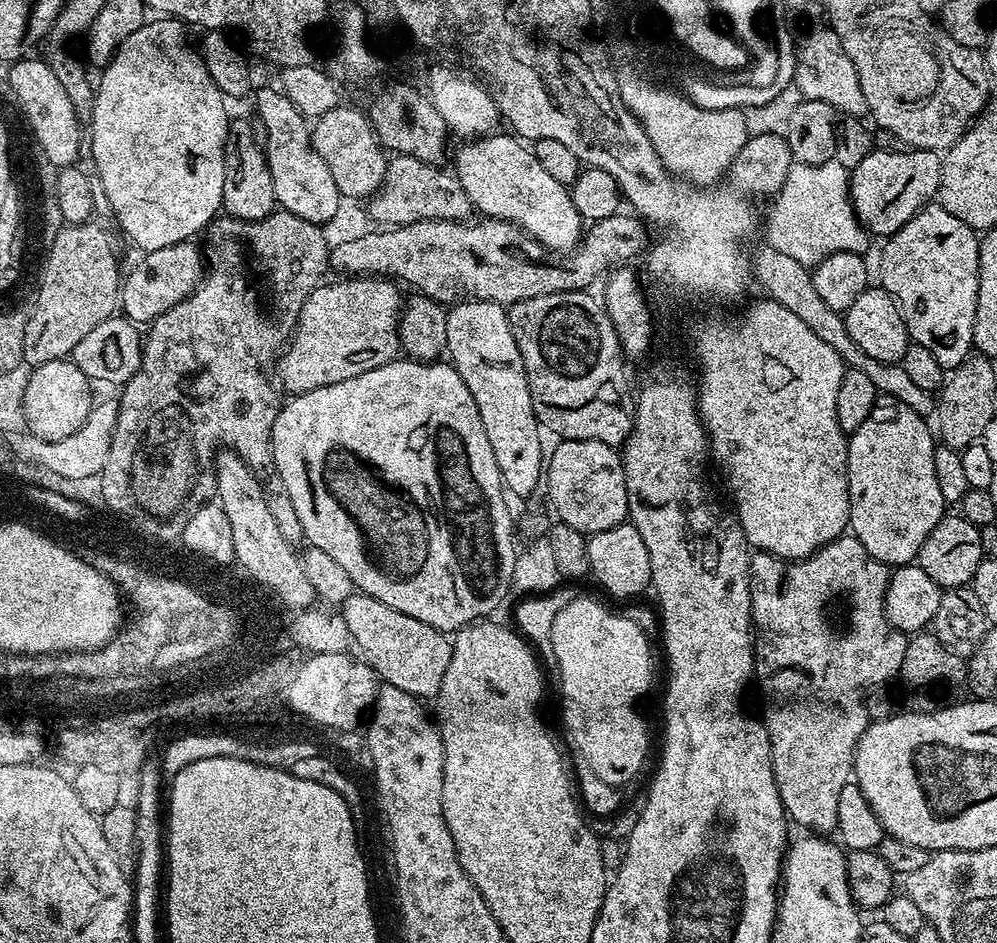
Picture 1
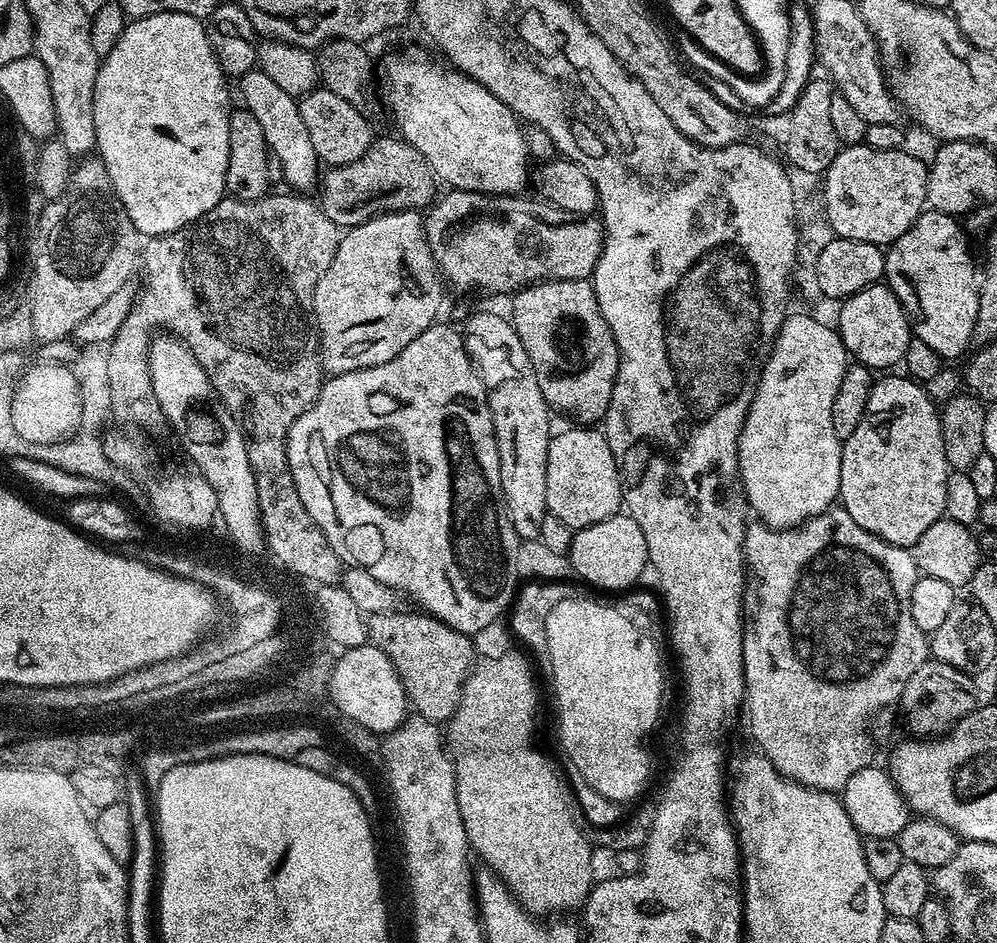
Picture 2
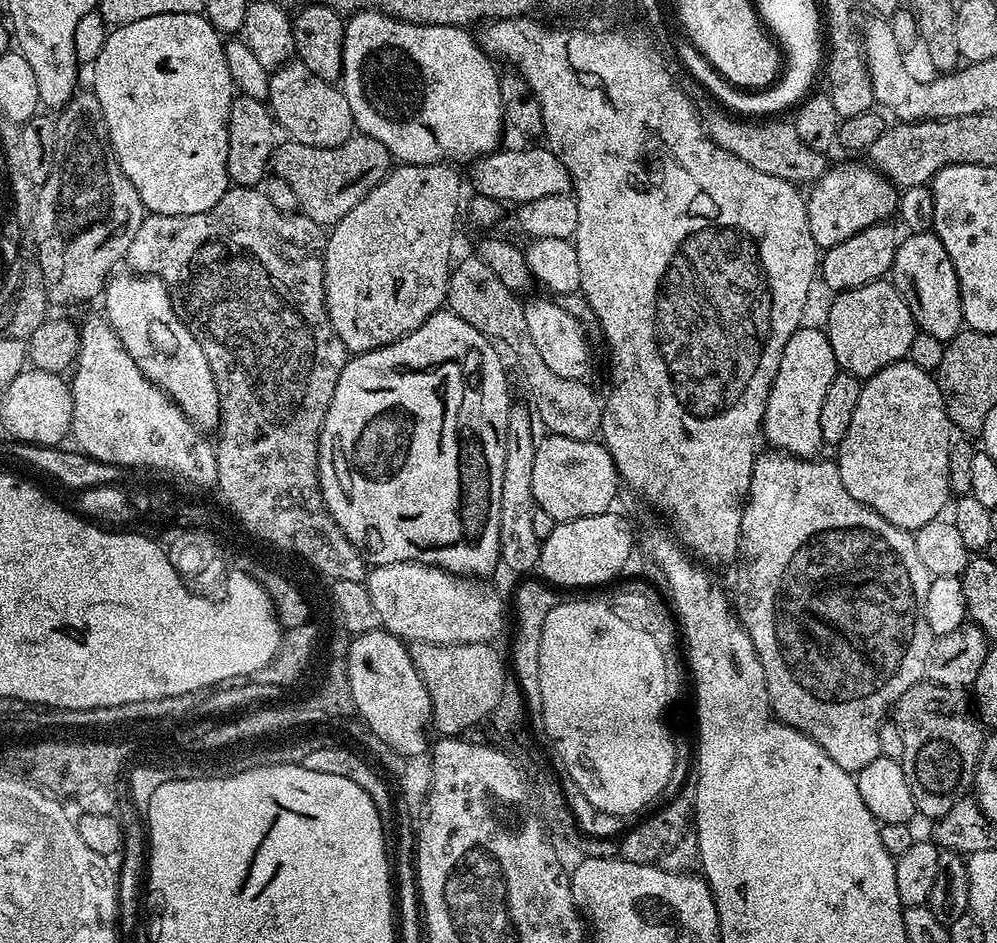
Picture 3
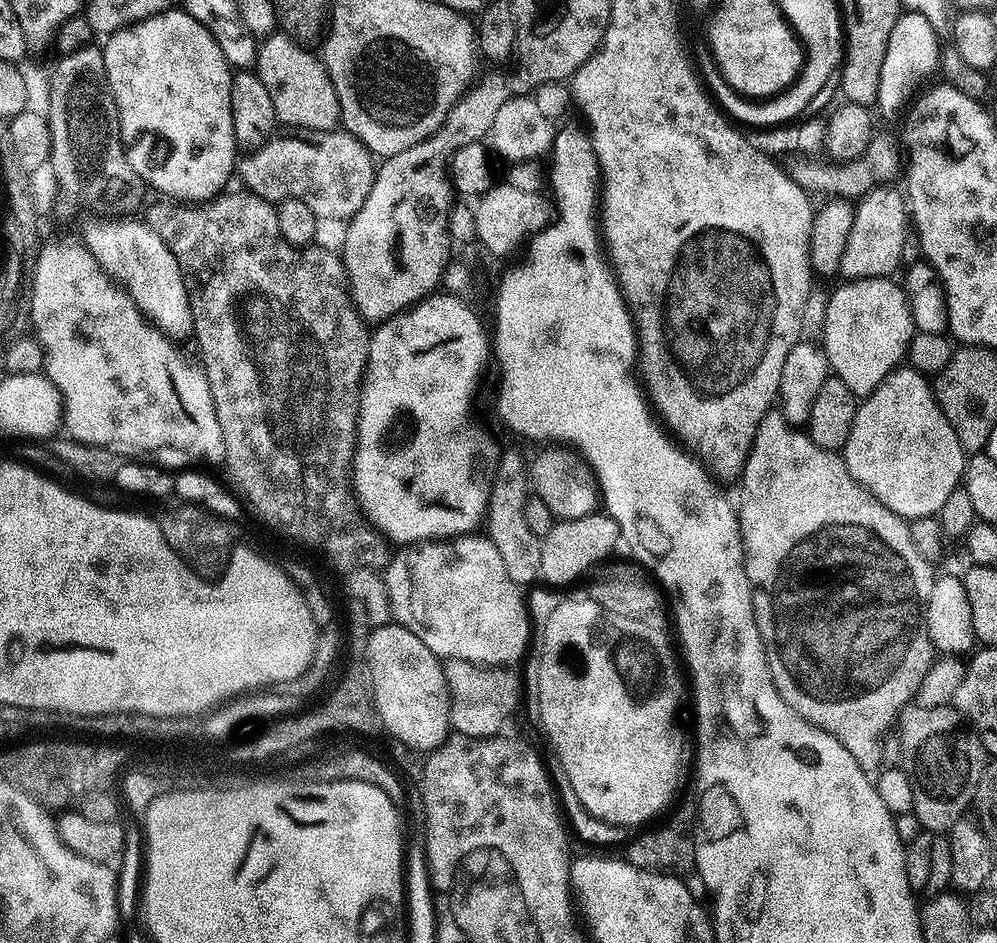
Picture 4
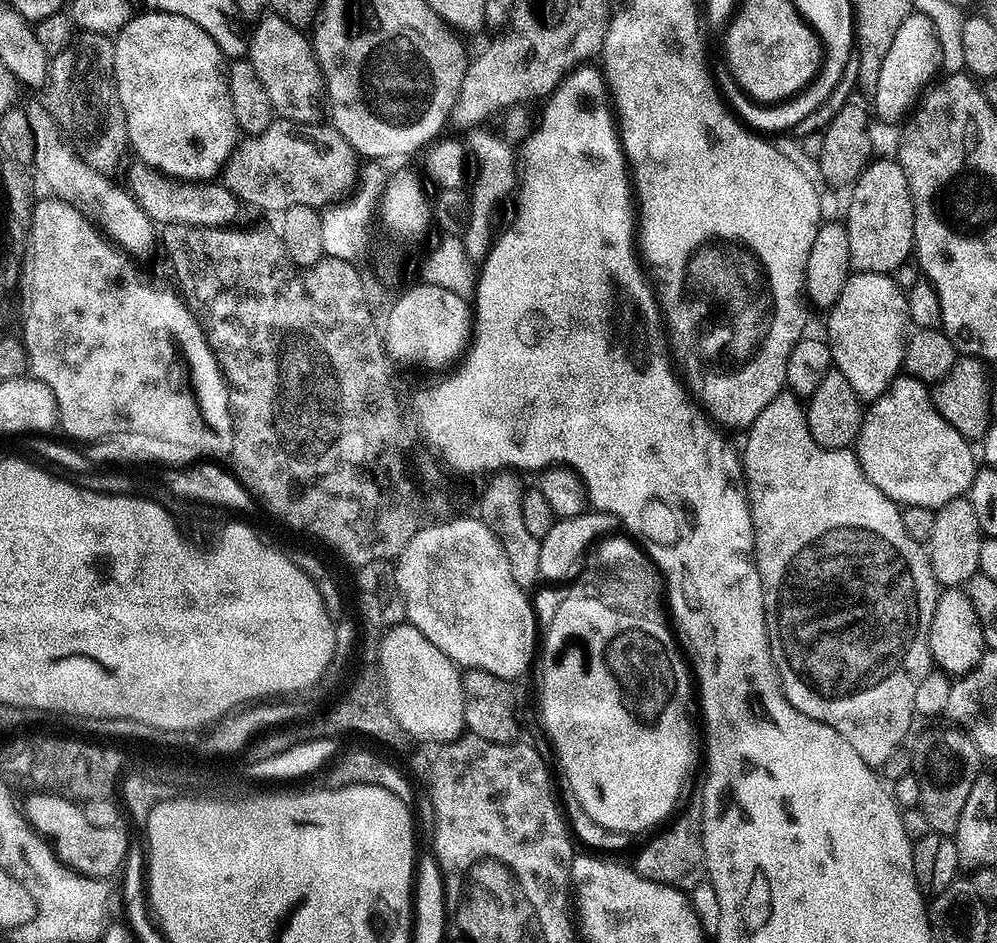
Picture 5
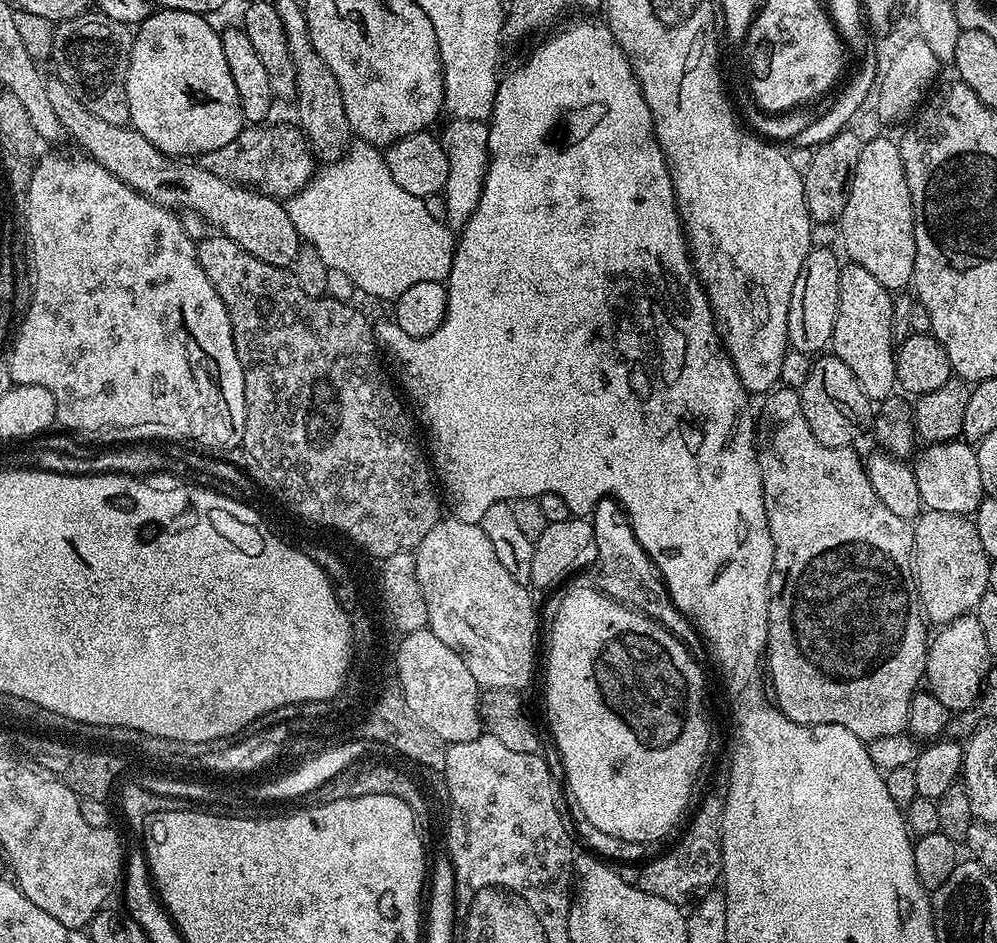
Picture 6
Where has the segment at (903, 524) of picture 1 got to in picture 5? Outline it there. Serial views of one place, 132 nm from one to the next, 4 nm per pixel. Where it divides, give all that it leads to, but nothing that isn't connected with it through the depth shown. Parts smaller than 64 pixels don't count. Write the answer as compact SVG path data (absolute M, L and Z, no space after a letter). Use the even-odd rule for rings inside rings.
M901 374L878 399L871 401L863 409L860 432L854 441L854 451L865 478L874 482L874 486L878 486L882 494L895 500L897 505L935 510L946 502L961 499L971 486L978 461L968 444L971 444L969 437L958 434L958 430L954 430L954 426L950 426L950 422L946 422L946 418L938 414L929 385L923 380Z

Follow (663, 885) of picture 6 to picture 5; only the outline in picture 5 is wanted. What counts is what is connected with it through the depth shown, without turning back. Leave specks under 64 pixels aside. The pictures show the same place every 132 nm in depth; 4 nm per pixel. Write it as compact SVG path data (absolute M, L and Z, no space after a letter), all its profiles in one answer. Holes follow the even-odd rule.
M694 798L689 802L688 809L680 817L678 816L667 827L660 830L665 832L657 831L655 833L657 836L637 854L634 871L650 882L658 882L681 890L691 890L705 883L706 880L702 842L702 799Z

